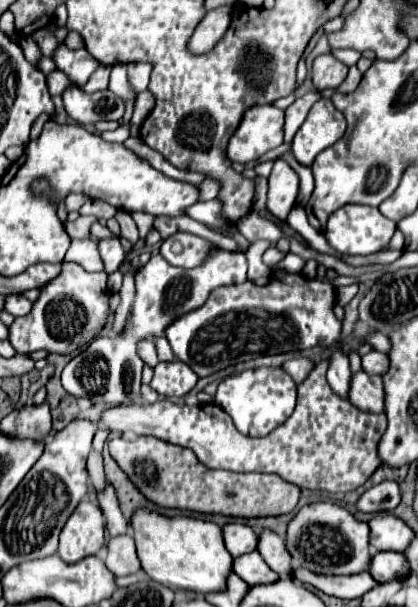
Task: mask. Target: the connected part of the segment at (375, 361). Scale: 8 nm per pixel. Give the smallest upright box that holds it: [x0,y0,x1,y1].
[363,352,389,376]

